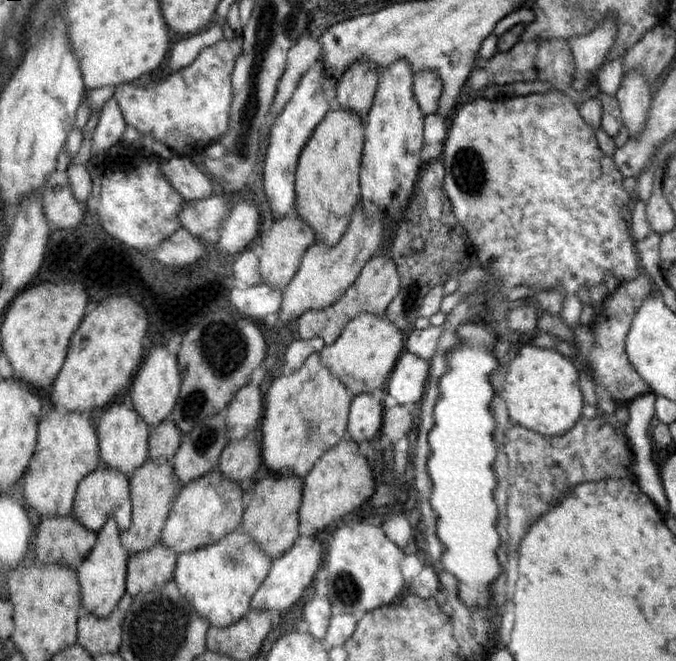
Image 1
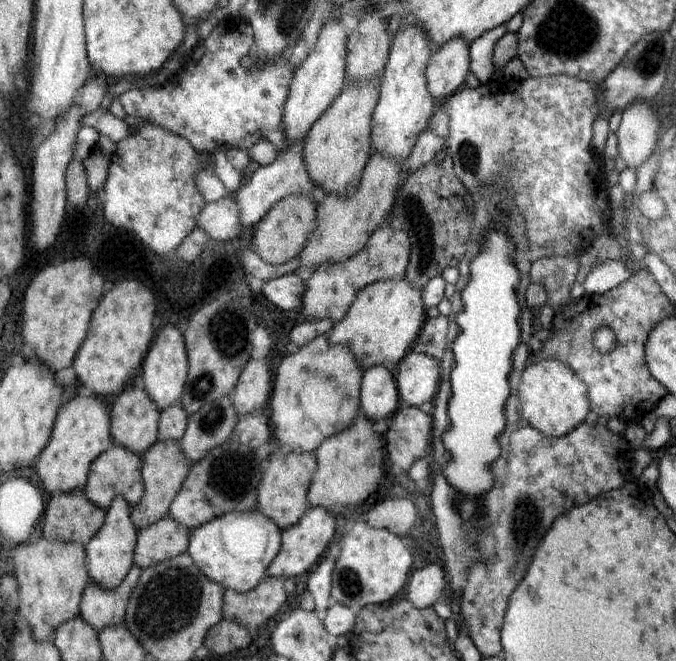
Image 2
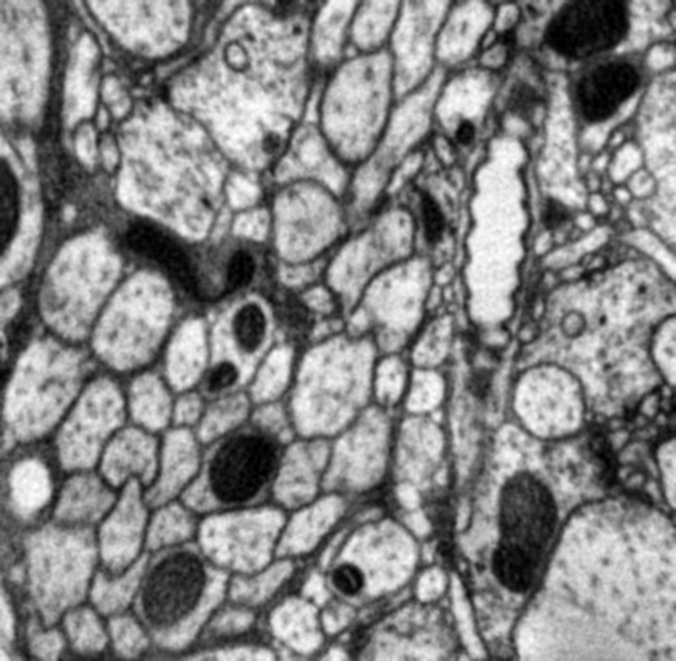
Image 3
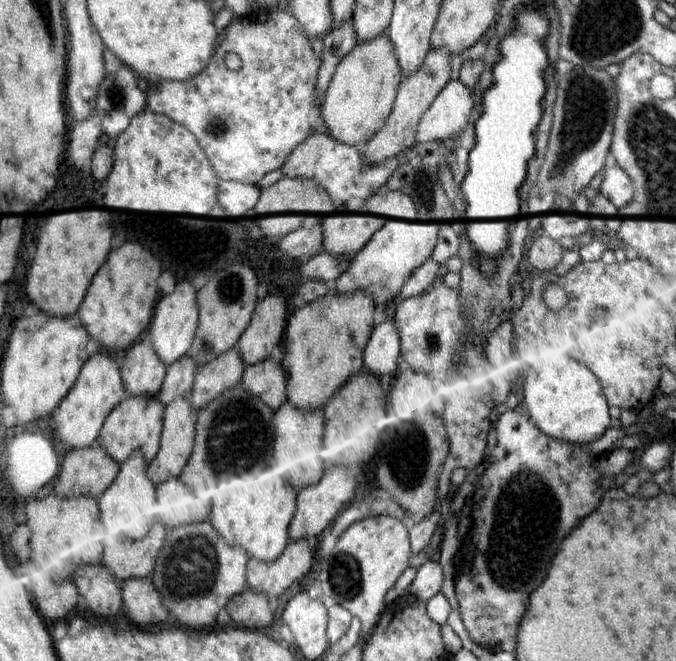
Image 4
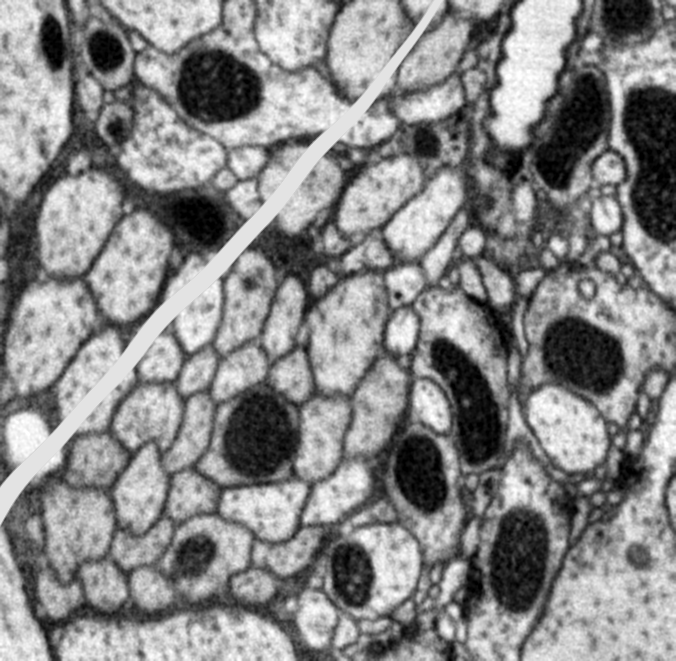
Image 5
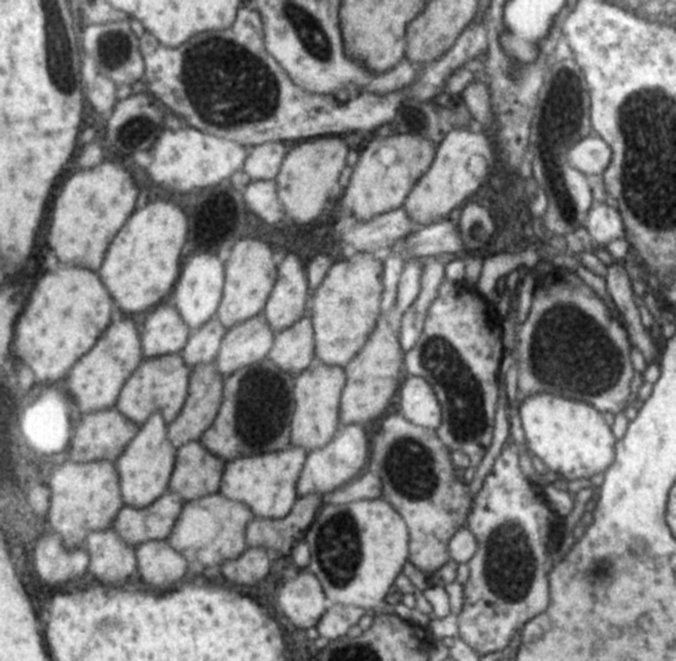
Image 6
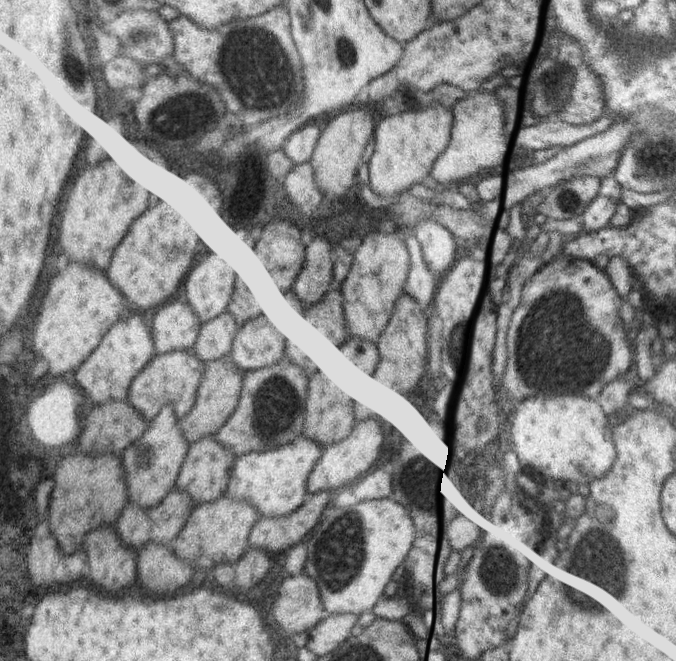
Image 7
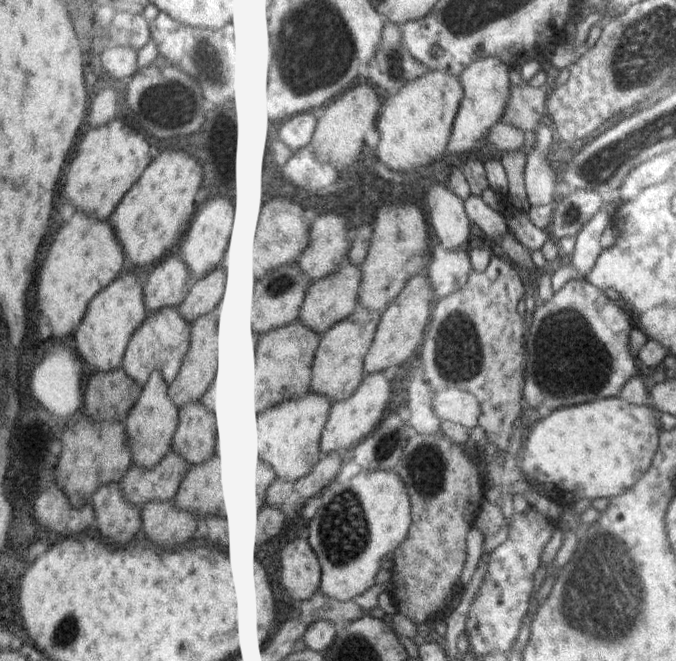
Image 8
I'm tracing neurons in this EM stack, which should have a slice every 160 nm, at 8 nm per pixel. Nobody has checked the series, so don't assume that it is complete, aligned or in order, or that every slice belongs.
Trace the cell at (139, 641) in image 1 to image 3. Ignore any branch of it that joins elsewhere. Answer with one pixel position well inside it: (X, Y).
(179, 593)

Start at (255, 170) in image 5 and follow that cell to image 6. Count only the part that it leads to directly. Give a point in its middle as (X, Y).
(262, 163)

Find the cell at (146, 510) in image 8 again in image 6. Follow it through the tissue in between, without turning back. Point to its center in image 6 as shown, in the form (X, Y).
(161, 566)

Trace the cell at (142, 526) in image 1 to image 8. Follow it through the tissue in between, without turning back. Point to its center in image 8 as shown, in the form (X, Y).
(207, 345)

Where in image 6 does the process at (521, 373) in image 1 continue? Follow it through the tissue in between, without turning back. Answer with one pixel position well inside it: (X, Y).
(570, 437)

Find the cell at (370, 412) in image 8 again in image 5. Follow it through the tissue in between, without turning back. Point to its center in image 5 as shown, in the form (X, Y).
(351, 486)

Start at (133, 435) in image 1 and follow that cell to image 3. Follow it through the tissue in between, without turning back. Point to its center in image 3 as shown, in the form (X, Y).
(152, 405)

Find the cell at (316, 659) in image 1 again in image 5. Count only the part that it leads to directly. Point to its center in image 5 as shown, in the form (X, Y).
(317, 616)

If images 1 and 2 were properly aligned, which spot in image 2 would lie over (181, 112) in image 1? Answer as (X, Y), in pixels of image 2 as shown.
(181, 111)

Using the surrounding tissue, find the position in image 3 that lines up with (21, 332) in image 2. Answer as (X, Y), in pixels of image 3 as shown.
(30, 329)

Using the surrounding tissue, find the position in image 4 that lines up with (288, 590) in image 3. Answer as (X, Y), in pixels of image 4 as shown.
(297, 597)

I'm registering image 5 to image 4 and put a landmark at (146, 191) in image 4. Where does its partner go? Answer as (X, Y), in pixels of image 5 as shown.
(146, 161)

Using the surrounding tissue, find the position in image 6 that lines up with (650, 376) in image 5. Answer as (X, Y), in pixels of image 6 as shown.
(648, 370)

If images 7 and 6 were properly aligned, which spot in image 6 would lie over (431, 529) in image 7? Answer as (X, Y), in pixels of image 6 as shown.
(423, 523)

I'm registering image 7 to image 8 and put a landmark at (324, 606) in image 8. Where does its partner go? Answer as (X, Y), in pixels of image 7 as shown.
(321, 622)

